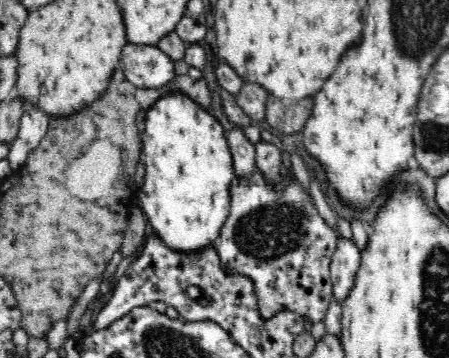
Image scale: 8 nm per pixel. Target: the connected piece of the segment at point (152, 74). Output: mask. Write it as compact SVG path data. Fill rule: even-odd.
M127 44L122 52L120 68L126 78L139 89L162 88L176 76L173 61L158 48Z

